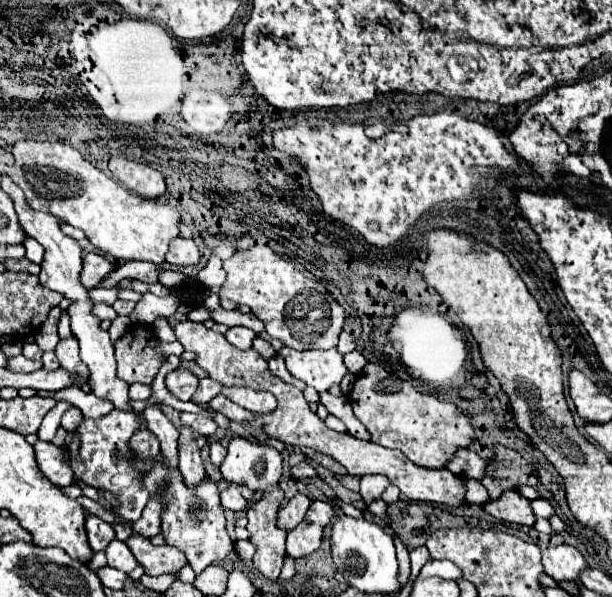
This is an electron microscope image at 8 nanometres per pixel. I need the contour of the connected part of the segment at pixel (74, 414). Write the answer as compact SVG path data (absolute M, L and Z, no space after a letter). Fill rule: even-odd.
M68 408L68 410L62 414L62 428L64 428L66 432L74 432L82 418L84 418L84 416L82 416L82 412L80 412L78 408Z

